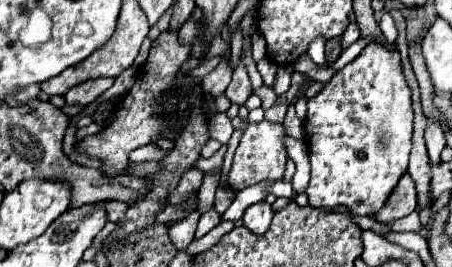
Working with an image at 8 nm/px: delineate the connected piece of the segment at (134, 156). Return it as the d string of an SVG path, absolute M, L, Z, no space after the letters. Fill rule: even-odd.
M155 144L142 146L130 153L129 159L132 163L142 163L145 161L160 162L167 154L166 150L161 149Z

